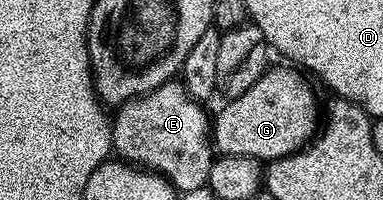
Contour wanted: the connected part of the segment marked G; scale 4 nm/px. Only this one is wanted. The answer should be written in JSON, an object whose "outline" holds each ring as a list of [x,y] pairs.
{"outline":[[[268,70],[266,73],[262,74],[258,81],[252,85],[251,88],[245,93],[241,93],[240,96],[235,98],[228,98],[226,100],[227,104],[224,105],[223,108],[220,109],[216,115],[213,115],[213,126],[210,128],[209,135],[213,140],[213,147],[219,155],[249,155],[252,159],[257,159],[260,161],[270,161],[273,159],[280,159],[285,155],[291,155],[292,152],[300,150],[307,146],[308,143],[312,142],[314,131],[316,132],[317,123],[315,127],[315,97],[311,93],[307,83],[305,80],[301,79],[295,72],[293,71],[272,71]]]}

